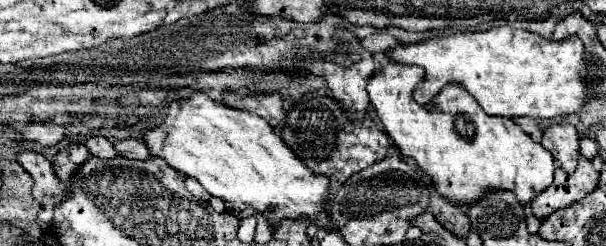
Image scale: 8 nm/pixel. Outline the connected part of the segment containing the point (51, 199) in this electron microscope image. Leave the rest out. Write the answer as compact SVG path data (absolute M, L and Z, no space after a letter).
M25 150L25 154L19 154L17 162L33 176L33 196L41 204L39 222L43 226L53 224L53 208L65 200L65 190L53 170L53 166L45 160L45 156Z

